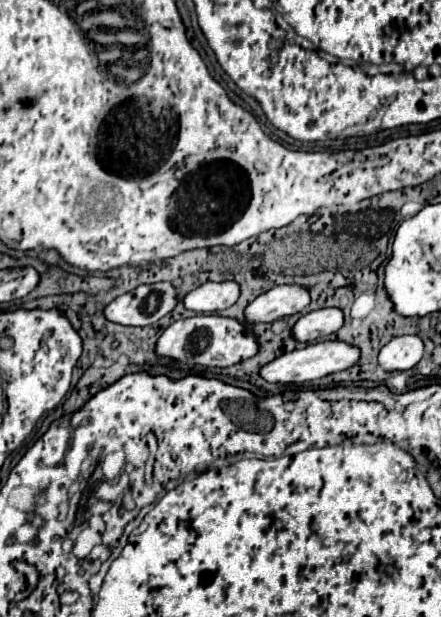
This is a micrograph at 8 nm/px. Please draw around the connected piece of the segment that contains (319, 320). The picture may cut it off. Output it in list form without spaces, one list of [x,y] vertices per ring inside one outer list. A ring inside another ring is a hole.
[[[322,308],[314,312],[306,312],[300,316],[300,320],[292,328],[292,338],[296,342],[308,344],[318,338],[330,336],[332,332],[338,332],[344,324],[344,314],[338,308]]]

